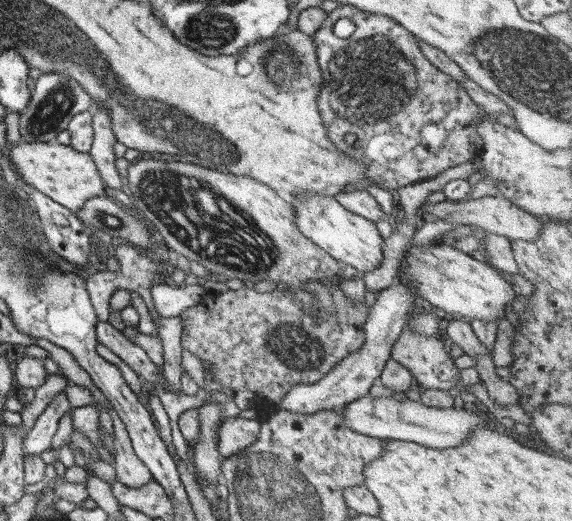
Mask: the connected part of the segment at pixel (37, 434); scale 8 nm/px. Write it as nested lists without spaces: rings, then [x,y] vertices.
[[[64,390],[56,394],[37,416],[33,427],[22,438],[23,457],[39,455],[51,445],[51,438],[64,413],[70,411],[70,405]]]

